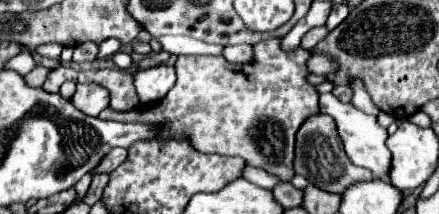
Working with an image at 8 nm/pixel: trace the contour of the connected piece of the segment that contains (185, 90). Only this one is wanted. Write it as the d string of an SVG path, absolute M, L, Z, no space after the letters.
M270 38L266 42L258 42L254 46L252 58L252 78L242 72L242 66L230 64L224 56L179 55L174 65L177 75L176 84L166 94L164 100L150 106L148 110L130 110L130 112L116 112L110 106L100 114L106 120L118 122L152 122L158 124L160 136L158 138L188 138L192 146L206 154L222 154L222 156L240 156L246 160L248 166L262 168L266 172L276 174L282 182L290 182L294 176L292 160L294 160L294 136L298 128L304 124L306 118L320 112L316 102L316 88L306 82L308 50L294 50L284 52L280 50L280 40Z

